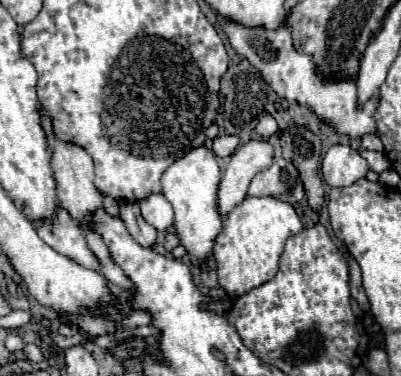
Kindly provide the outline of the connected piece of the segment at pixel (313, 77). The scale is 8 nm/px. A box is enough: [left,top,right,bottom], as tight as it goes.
[220,19,378,139]

